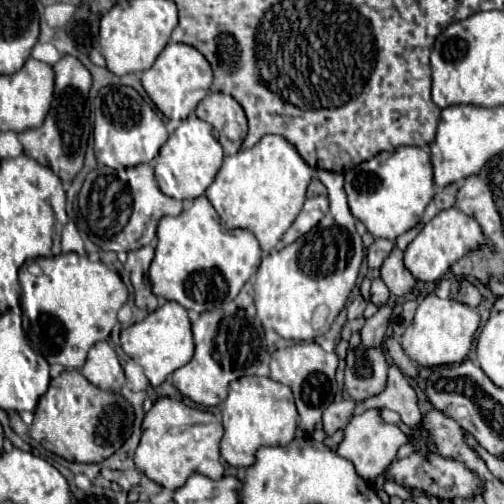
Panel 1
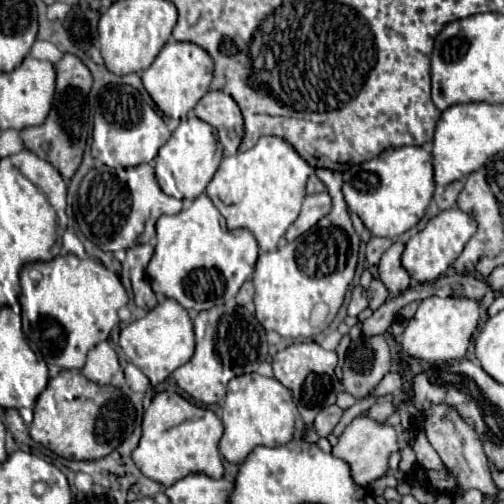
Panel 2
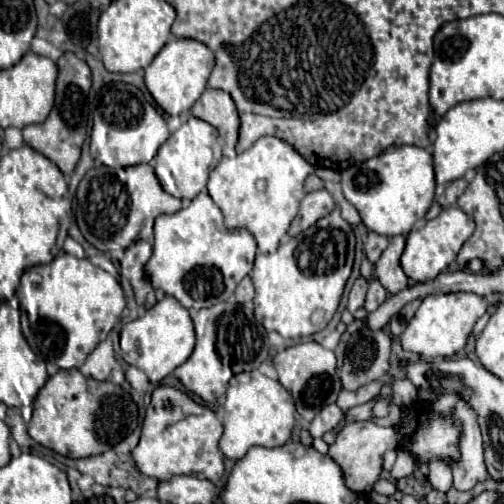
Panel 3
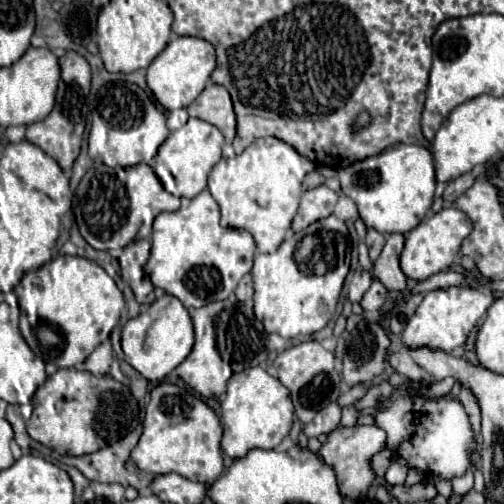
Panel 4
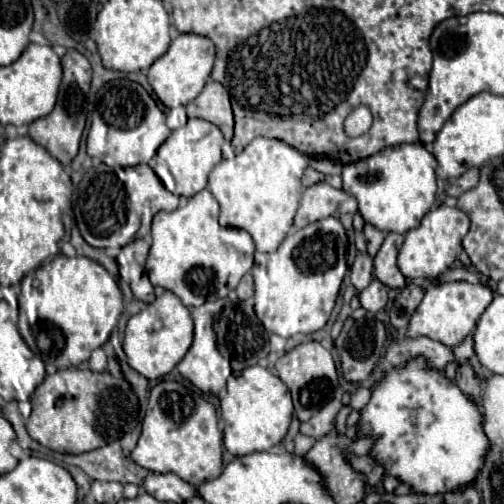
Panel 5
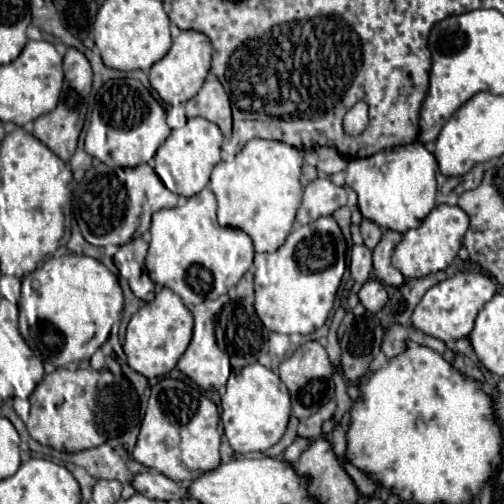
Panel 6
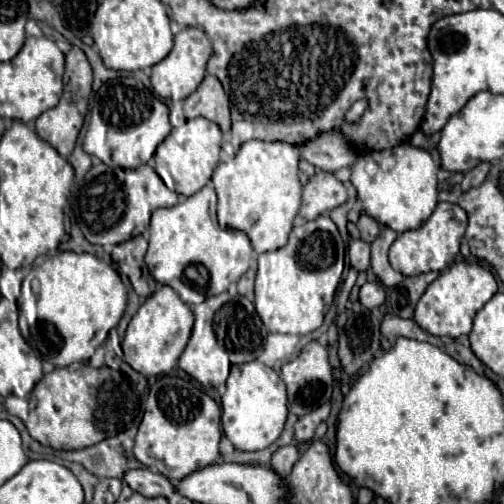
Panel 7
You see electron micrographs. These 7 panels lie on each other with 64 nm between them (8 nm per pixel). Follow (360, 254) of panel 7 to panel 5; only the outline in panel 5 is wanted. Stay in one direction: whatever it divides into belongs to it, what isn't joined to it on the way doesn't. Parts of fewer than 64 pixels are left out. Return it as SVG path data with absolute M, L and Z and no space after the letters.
M362 252L356 254L356 260L350 268L350 280L358 292L370 284L370 280L372 280L372 258L368 254L362 254Z

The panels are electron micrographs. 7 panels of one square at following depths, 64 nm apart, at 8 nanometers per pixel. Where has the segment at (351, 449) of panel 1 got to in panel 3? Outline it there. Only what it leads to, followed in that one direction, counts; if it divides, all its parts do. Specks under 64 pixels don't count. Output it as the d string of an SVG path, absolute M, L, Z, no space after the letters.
M348 422L336 434L334 444L330 444L328 456L336 460L336 464L340 464L348 488L352 488L352 492L356 494L366 494L382 472L382 454L396 448L400 448L400 436L394 428L382 428L374 422Z

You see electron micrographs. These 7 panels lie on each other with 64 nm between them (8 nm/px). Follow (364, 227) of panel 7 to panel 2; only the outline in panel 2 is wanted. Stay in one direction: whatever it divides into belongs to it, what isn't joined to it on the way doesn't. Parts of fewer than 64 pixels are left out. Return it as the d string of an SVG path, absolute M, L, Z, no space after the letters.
M372 236L366 244L366 260L368 260L368 266L376 266L382 258L382 254L392 246L392 240L390 238L378 238L378 236Z

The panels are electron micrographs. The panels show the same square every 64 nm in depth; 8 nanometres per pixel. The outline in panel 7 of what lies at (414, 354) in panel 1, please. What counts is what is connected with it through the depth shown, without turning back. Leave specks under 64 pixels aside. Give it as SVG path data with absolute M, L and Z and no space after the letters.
M454 262L446 270L440 272L440 276L426 288L422 298L418 300L418 306L414 310L414 320L430 334L434 336L446 336L456 340L462 334L468 334L472 330L472 320L476 312L498 292L498 282L494 274L476 264L476 262Z

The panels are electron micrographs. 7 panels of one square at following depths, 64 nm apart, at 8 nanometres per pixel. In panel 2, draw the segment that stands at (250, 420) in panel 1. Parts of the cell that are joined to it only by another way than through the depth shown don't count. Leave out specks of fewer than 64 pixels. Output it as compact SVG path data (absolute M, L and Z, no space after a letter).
M242 374L228 384L228 394L224 398L224 436L220 440L220 452L228 462L242 464L256 444L280 446L292 440L296 422L296 404L288 388L284 388L276 378L266 378L260 374Z

